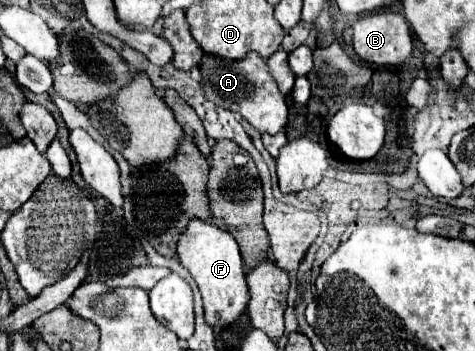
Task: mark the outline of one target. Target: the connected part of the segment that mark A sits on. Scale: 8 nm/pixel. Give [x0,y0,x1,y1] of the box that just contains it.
[199,53,287,135]

